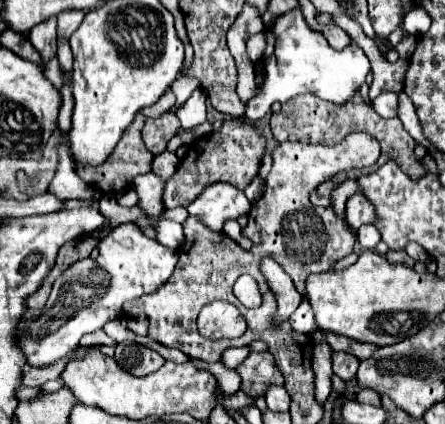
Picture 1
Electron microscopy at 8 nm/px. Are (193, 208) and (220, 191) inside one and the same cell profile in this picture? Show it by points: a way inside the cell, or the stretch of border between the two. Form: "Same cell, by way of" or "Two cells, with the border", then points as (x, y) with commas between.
Same cell, by way of (213, 205)

